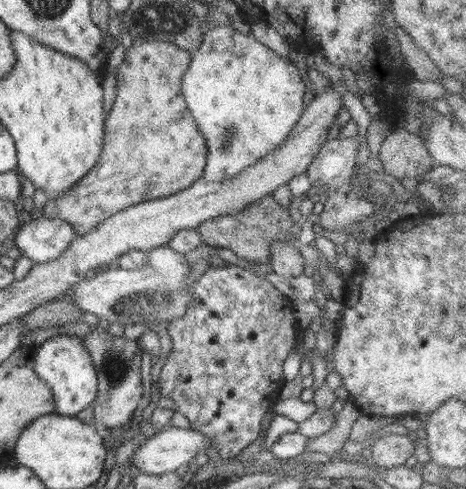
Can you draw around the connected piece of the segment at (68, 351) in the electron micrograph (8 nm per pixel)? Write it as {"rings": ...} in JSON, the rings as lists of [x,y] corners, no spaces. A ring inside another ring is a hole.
{"rings":[[[62,334],[47,339],[35,349],[33,368],[38,377],[52,390],[56,414],[76,417],[96,399],[97,373],[88,349],[84,347],[84,341],[80,337]]]}

